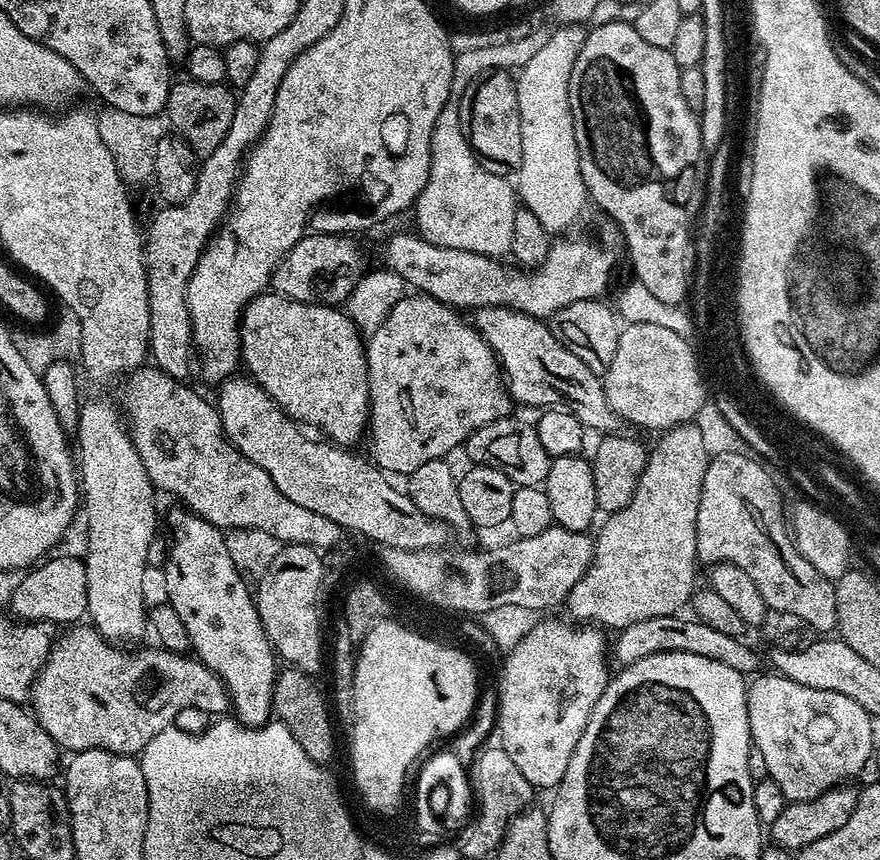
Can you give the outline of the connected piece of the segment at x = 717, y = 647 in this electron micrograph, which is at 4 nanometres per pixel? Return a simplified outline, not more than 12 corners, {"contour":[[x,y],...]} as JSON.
{"contour":[[683,615],[619,629],[610,656],[627,666],[659,652],[714,658],[742,674],[760,656],[738,636]]}

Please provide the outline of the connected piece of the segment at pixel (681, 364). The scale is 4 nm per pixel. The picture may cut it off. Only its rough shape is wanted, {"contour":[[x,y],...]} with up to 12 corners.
{"contour":[[666,326],[621,327],[602,377],[616,417],[695,421],[702,364]]}

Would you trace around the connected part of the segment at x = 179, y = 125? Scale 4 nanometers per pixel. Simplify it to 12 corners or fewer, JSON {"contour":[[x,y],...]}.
{"contour":[[173,83],[166,117],[197,158],[234,122],[227,83]]}

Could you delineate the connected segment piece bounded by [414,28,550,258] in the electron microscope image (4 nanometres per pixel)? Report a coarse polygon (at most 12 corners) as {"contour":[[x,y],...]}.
{"contour":[[550,30],[455,54],[432,131],[415,231],[432,244],[511,253],[518,192],[468,141],[460,99],[519,70]]}

